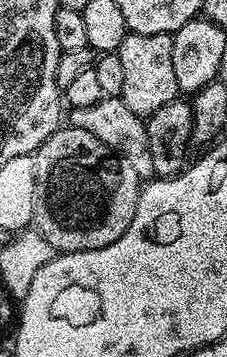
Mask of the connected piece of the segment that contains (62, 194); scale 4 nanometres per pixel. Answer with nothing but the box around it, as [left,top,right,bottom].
[33,127,141,253]

